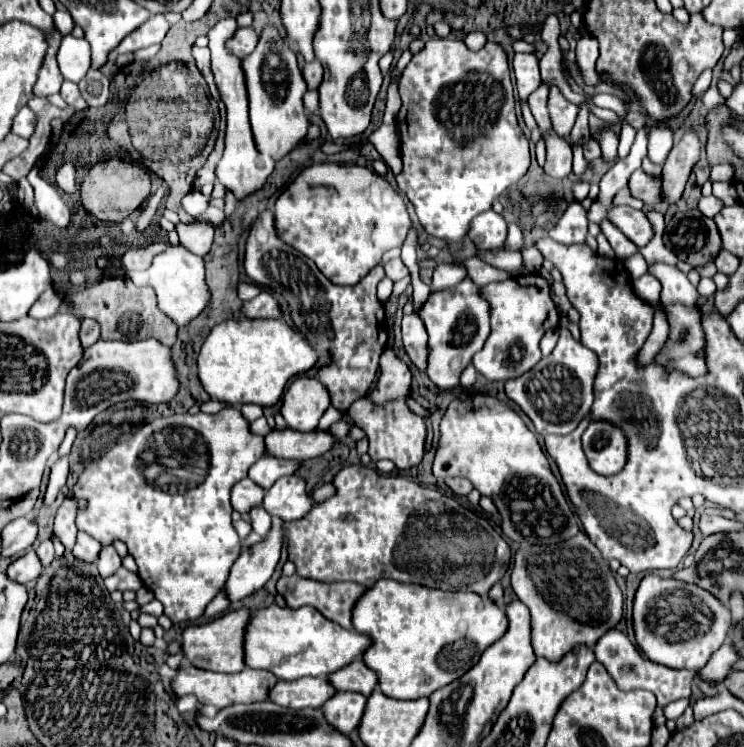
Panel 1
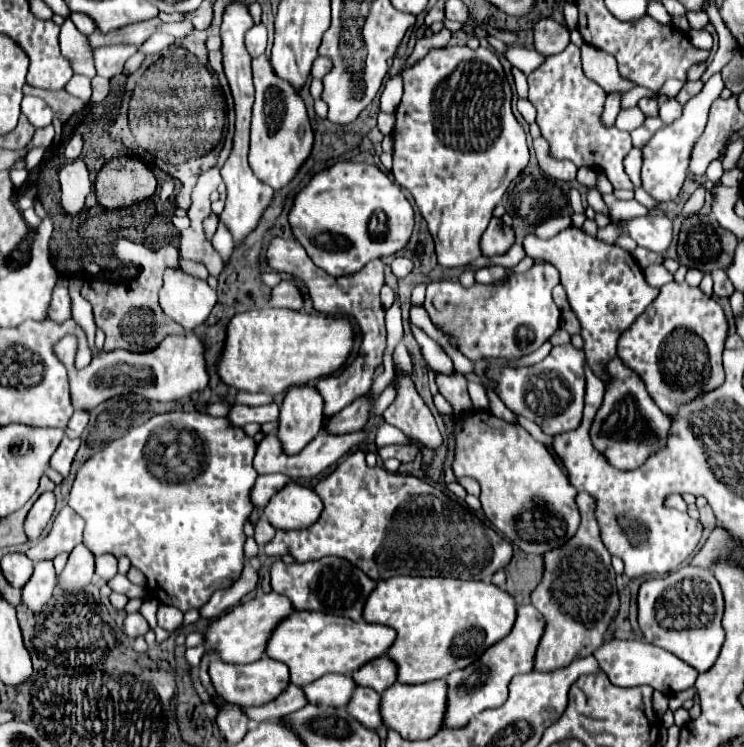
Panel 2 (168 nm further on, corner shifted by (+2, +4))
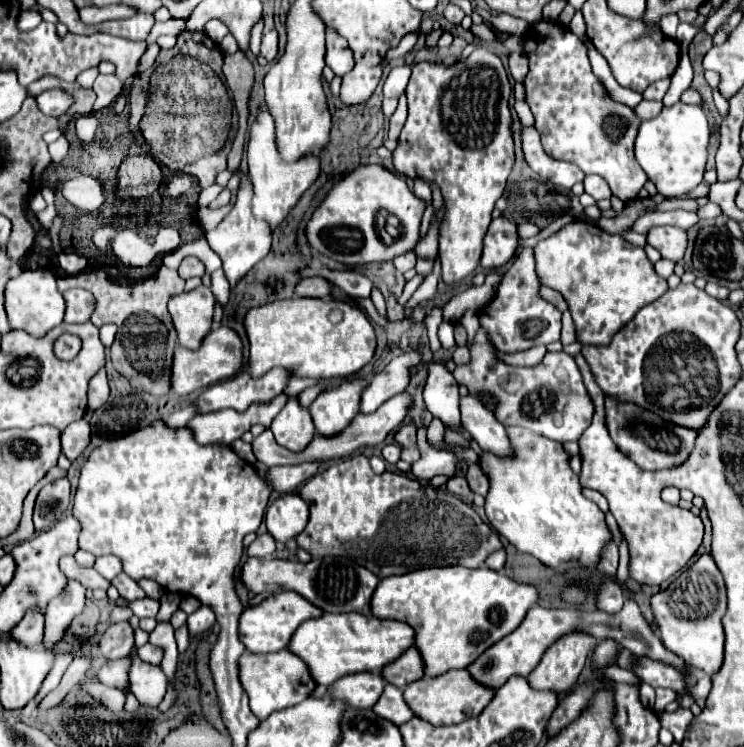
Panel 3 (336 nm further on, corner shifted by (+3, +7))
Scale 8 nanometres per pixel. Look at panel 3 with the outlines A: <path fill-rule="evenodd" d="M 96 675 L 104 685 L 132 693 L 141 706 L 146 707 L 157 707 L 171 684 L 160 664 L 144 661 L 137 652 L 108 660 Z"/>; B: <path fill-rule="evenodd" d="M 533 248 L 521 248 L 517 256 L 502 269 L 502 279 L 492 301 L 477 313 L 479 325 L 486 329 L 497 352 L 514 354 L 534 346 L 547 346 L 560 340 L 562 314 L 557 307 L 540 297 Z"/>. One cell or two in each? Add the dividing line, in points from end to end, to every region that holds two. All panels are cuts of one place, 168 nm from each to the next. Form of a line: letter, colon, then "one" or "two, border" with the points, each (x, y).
A: two, border (130, 656), (127, 669), (127, 683), (122, 689)
B: one

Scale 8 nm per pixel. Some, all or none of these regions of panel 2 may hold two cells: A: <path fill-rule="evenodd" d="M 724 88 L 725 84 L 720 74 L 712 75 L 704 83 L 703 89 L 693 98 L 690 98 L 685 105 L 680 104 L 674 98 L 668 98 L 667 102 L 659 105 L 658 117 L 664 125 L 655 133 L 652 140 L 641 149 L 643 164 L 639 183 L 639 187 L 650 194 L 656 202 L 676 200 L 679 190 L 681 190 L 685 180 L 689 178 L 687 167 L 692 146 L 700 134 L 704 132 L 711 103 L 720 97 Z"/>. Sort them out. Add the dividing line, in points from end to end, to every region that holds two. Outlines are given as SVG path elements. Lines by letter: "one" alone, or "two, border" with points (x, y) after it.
A: two, border (682, 105), (679, 117), (670, 124), (664, 125)

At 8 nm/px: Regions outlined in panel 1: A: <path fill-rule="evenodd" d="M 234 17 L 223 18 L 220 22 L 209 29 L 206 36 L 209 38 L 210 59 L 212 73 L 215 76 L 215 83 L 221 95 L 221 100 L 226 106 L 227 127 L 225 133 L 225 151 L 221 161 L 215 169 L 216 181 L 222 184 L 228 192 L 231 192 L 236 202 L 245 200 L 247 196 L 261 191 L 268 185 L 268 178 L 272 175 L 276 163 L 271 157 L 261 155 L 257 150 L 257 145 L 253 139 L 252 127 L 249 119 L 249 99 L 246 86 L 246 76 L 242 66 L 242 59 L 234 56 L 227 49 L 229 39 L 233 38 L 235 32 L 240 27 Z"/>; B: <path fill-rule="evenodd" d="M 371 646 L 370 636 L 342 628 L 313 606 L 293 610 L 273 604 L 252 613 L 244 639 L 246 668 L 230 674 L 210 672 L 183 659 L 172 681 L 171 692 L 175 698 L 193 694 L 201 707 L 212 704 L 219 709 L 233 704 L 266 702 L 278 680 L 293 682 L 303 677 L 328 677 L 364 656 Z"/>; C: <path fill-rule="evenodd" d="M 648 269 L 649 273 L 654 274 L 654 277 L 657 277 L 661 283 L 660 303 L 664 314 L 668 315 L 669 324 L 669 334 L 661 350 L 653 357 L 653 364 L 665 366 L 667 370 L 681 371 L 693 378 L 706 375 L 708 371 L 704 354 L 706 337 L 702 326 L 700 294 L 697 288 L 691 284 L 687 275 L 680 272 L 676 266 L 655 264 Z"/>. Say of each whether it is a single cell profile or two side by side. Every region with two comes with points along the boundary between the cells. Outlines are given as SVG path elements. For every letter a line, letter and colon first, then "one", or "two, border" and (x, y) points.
A: one
B: two, border (246, 667), (267, 669), (278, 679)
C: one

